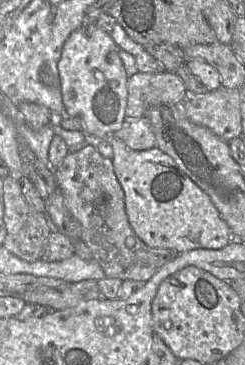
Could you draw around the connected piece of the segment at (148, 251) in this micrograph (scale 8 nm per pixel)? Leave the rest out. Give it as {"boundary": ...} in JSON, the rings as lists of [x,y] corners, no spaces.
{"boundary":[[[89,144],[77,152],[69,152],[54,173],[65,206],[81,226],[81,239],[91,250],[93,259],[103,269],[105,278],[147,282],[164,264],[172,261],[179,254],[172,249],[151,248],[137,237],[128,221],[125,194],[117,180],[113,162],[111,159],[103,157],[93,144]]]}

